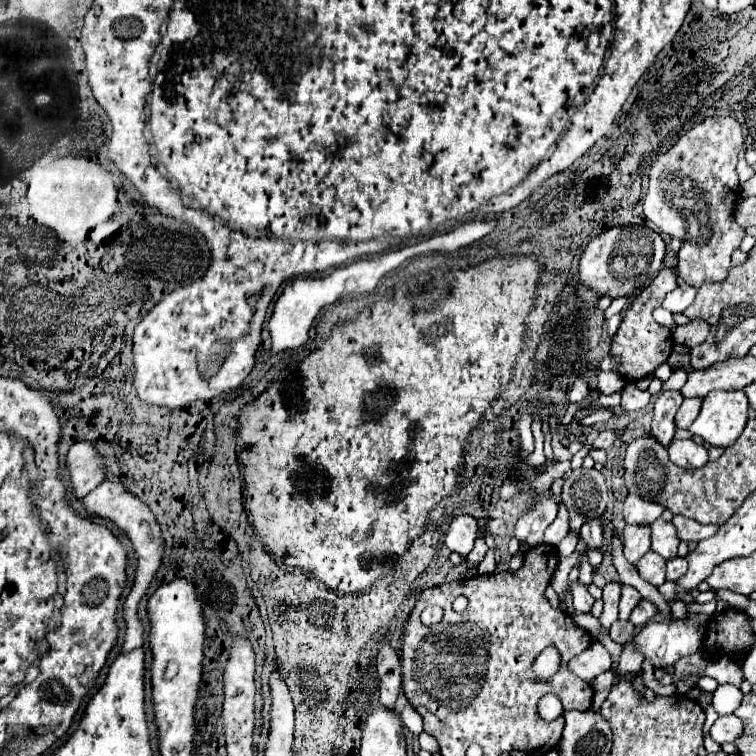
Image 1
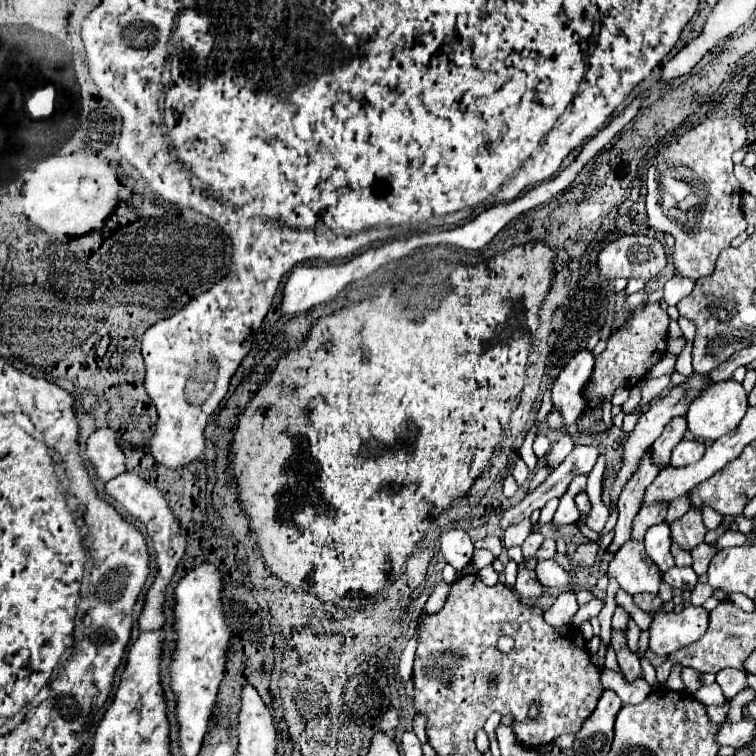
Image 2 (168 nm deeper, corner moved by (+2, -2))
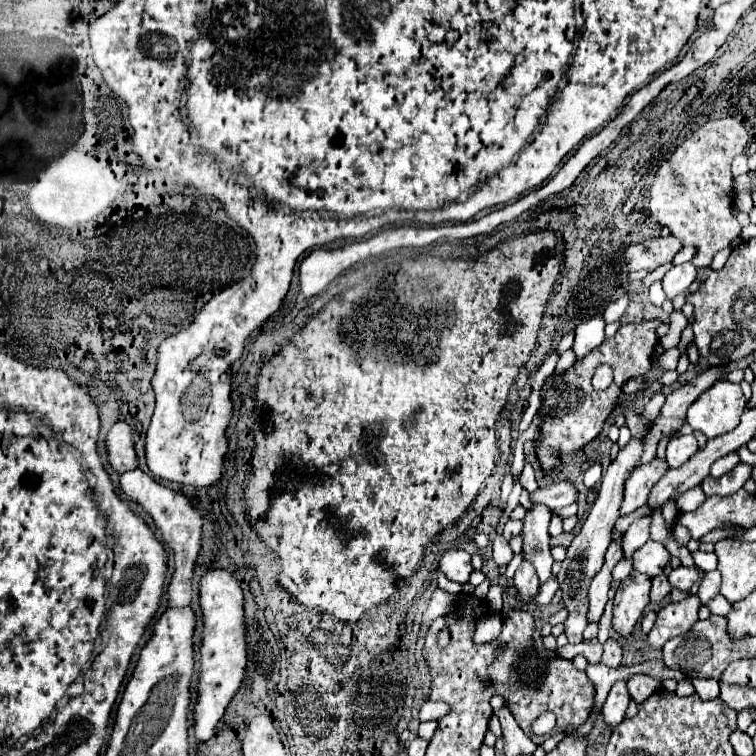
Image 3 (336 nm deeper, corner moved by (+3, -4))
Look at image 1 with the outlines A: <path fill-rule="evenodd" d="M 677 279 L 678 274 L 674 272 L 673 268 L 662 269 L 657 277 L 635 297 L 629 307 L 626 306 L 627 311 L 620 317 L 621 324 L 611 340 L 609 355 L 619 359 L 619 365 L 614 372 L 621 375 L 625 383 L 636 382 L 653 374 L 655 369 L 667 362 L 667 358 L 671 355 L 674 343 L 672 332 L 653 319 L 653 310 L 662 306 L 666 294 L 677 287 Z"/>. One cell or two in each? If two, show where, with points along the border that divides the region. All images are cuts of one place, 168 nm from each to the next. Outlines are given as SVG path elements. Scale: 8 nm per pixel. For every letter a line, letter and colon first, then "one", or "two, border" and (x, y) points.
A: one

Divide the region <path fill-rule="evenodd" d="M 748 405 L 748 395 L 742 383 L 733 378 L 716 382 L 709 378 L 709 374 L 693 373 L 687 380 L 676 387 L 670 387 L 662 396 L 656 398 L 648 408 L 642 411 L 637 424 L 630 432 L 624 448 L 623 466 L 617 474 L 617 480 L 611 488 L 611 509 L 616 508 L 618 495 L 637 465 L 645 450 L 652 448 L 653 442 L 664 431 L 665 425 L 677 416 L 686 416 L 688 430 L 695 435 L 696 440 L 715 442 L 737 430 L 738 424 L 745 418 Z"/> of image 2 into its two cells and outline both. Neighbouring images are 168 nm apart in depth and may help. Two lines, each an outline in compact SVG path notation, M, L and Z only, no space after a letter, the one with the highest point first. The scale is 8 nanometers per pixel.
M693 373L690 377L687 376L687 380L676 387L670 387L662 396L656 398L648 408L642 411L637 424L633 428L633 431L630 432L627 442L622 446L624 448L624 457L623 457L623 466L617 474L617 480L615 481L613 487L611 488L611 509L616 508L616 502L618 495L621 494L621 490L625 483L629 480L630 475L637 465L639 464L639 459L645 453L645 450L652 448L653 442L661 435L664 431L665 425L677 416L686 416L687 411L691 403L697 400L697 397L705 394L705 391L708 391L709 387L714 385L714 380L709 378L709 374L701 375L699 373Z
M733 378L715 381L714 385L705 391L705 394L691 403L686 415L688 430L697 437L696 440L715 442L717 439L724 438L724 435L730 435L737 430L738 424L745 418L749 407L748 395L742 383L737 383Z

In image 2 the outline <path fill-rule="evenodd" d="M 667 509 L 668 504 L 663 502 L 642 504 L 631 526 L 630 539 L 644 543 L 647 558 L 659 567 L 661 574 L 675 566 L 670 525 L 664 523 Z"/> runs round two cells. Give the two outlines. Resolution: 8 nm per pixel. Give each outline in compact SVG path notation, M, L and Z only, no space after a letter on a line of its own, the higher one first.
M663 502L642 504L639 513L633 518L630 539L642 542L647 530L652 525L657 525L665 521L667 509L668 504Z
M668 523L652 525L642 542L647 558L659 567L661 574L675 566L674 557L671 554L673 542Z

